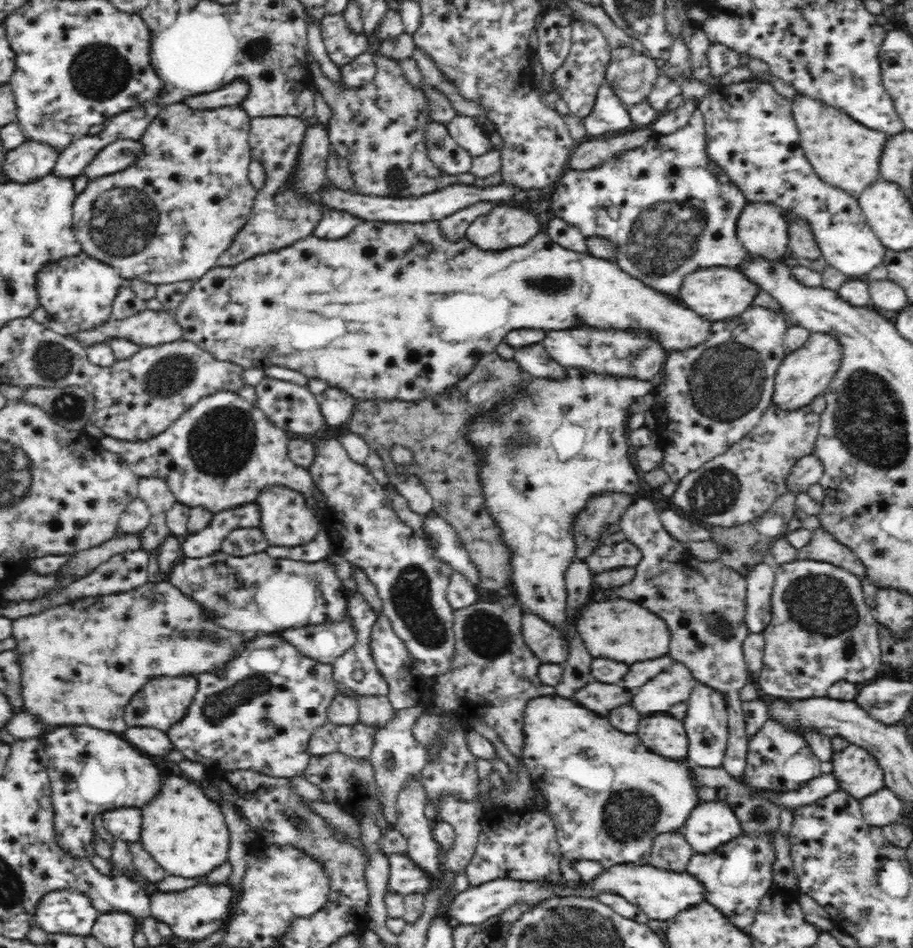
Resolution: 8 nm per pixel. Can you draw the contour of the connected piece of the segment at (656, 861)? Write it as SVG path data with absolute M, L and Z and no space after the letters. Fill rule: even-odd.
M681 832L664 833L654 840L649 864L670 871L686 871L688 862L695 852Z

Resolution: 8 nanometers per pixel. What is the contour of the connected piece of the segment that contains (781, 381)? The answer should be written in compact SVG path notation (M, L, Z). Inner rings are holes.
M811 332L806 344L785 355L776 369L776 374L773 376L774 386L770 407L793 411L809 405L814 398L828 390L830 381L834 378L834 373L840 364L840 359L839 344L832 335Z

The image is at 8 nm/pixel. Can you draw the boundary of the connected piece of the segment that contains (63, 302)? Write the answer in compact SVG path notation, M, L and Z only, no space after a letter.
M82 252L76 256L66 257L46 264L38 276L38 302L51 316L45 324L61 335L70 336L76 329L93 327L111 318L113 298L127 283L112 268Z

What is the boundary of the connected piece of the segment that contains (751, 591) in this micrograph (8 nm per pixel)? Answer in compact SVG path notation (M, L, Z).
M758 563L749 571L745 598L745 623L750 633L760 633L772 618L774 574L770 565Z

